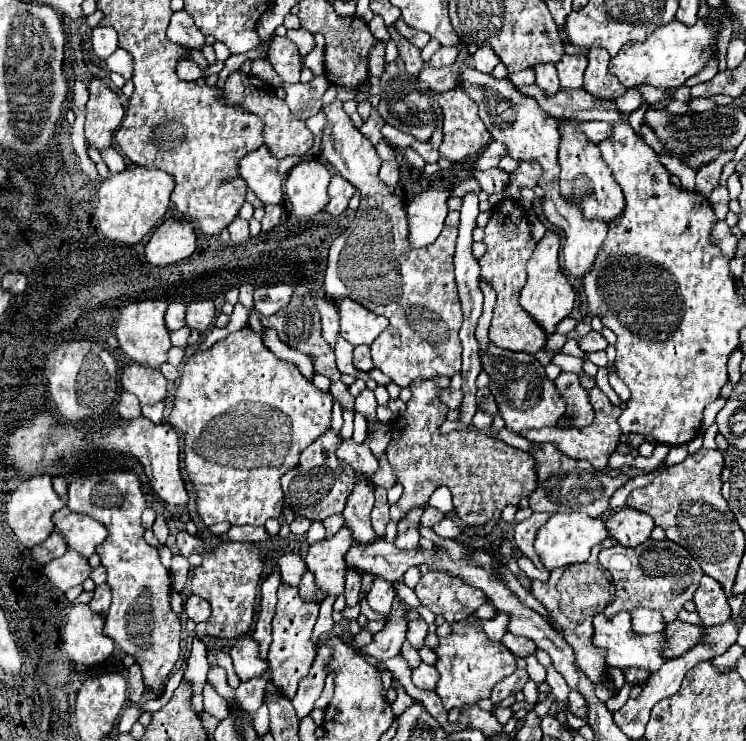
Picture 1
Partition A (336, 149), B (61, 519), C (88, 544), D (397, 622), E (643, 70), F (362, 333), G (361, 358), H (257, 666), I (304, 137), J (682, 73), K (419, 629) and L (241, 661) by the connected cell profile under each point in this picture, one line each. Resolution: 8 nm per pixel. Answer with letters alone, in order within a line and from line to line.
A
B C
D
E J
F
G
H L
I
K

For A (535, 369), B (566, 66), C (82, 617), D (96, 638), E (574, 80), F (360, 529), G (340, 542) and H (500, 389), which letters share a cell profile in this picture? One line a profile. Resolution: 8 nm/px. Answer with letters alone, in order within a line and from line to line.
A H
B E
C D
F
G

